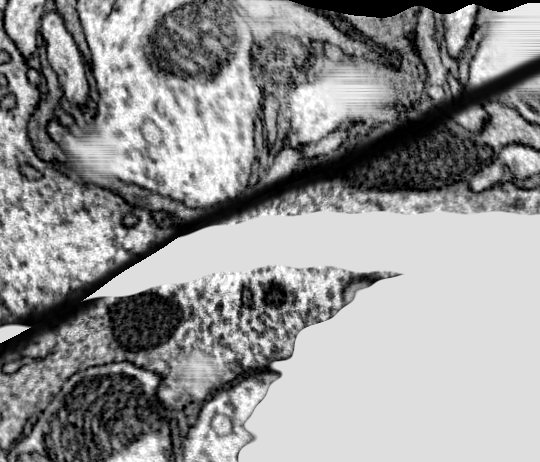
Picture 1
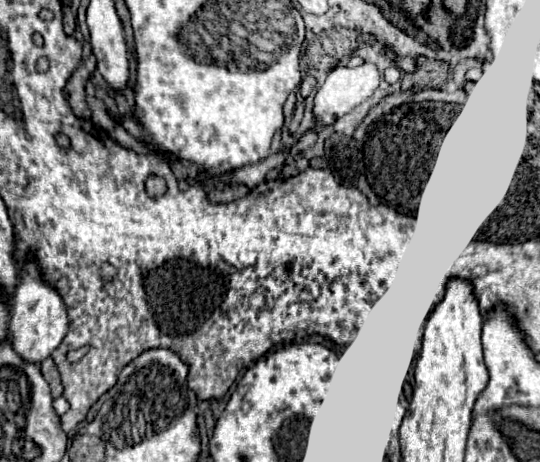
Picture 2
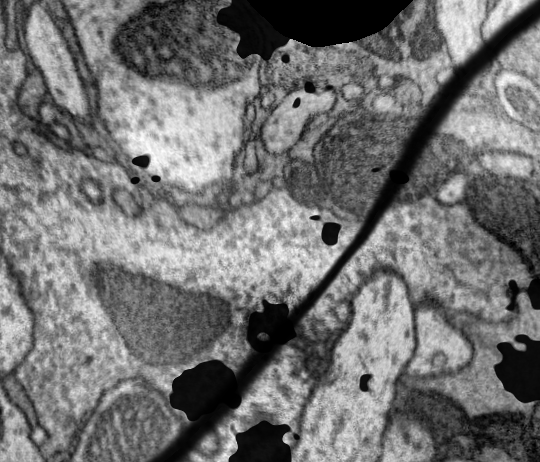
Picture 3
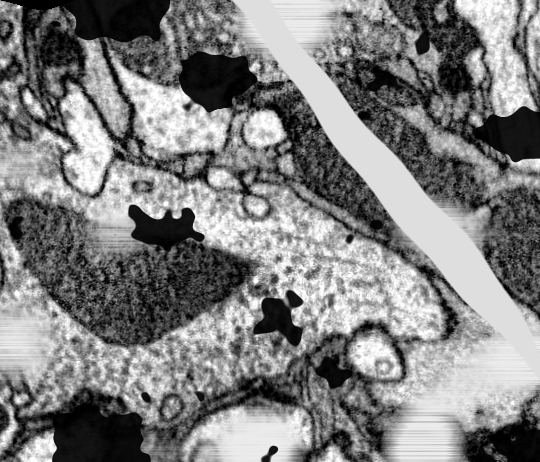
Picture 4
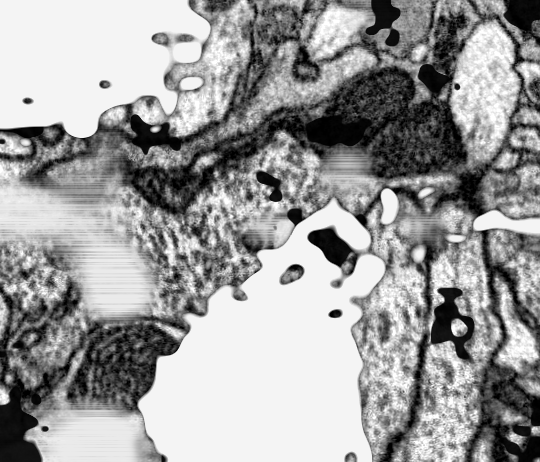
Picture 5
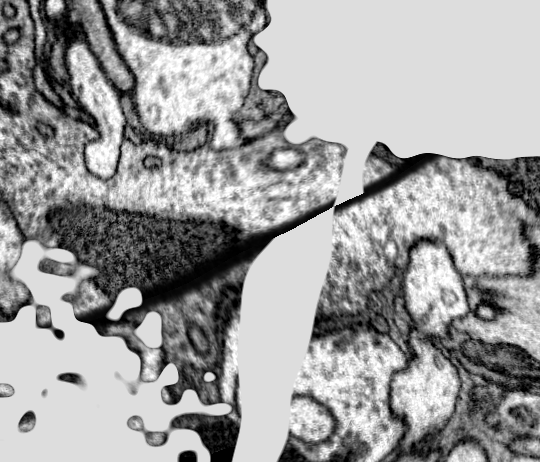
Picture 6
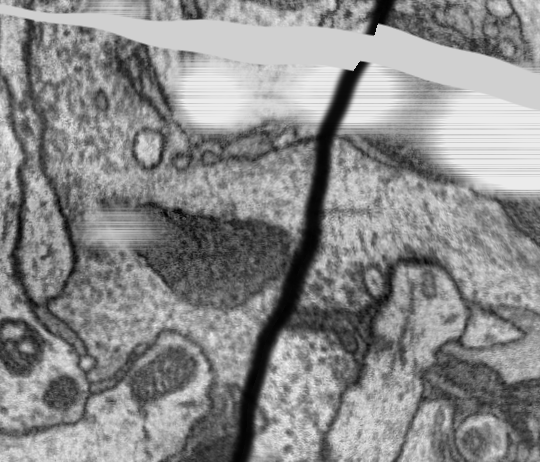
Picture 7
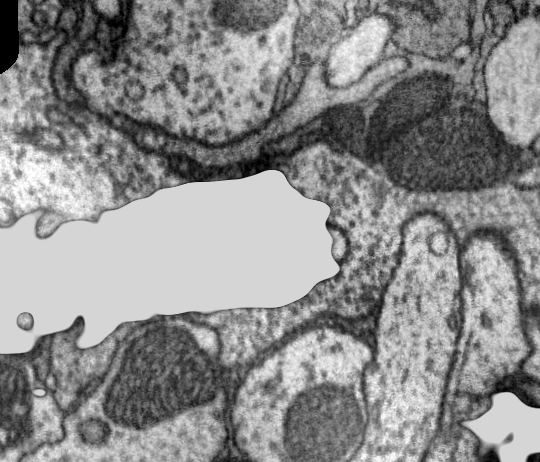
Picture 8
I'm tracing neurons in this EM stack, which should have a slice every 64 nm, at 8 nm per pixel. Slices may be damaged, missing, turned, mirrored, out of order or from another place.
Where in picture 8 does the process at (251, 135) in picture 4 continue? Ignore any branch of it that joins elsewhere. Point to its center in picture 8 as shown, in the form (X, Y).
(364, 48)

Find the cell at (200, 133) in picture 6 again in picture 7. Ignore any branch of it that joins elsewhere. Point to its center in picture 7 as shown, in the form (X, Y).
(253, 146)

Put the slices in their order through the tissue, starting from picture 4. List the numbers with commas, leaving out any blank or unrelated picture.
4, 6, 7, 3, 2, 1, 8, 5

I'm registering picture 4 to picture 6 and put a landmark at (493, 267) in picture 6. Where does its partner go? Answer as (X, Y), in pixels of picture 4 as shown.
(438, 334)

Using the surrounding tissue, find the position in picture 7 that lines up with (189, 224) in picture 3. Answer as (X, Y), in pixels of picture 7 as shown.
(231, 162)

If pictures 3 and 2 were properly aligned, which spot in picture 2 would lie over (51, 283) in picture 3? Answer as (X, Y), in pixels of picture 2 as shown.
(85, 270)

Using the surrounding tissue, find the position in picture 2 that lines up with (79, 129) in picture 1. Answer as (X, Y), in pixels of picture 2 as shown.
(108, 90)

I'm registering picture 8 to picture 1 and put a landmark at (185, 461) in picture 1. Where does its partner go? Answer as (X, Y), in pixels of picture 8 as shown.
(232, 425)

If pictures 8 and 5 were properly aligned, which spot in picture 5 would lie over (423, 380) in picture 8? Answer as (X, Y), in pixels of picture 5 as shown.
(396, 374)

